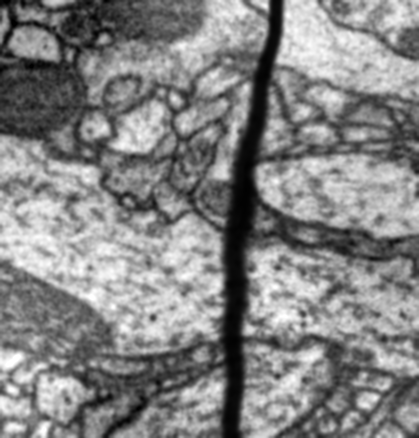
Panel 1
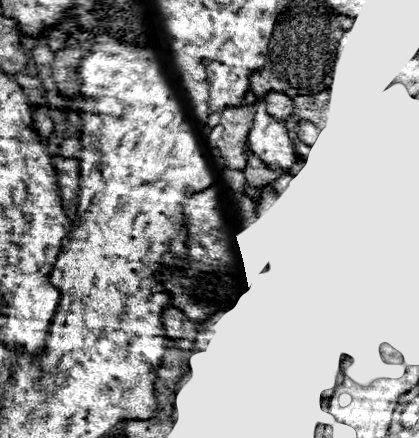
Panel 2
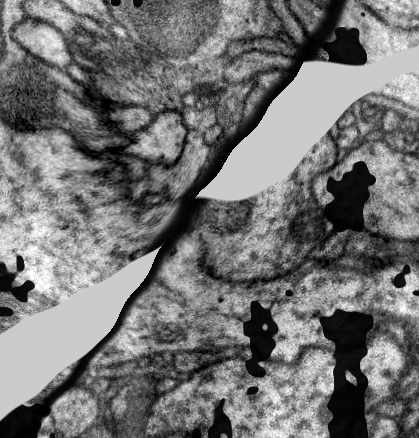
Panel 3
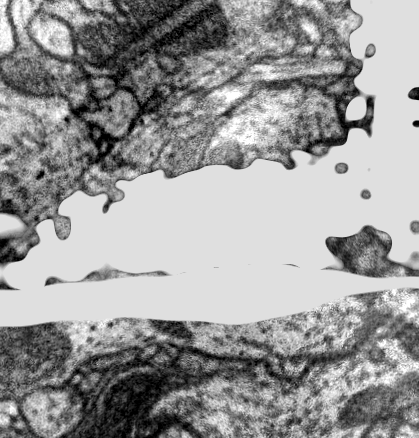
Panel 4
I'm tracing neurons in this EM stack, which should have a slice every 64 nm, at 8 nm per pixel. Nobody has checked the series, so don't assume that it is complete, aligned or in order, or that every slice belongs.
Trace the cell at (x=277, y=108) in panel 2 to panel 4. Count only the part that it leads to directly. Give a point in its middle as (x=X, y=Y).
(x=102, y=87)

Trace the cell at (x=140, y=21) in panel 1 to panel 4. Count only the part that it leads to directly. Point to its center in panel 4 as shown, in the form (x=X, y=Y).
(x=216, y=28)

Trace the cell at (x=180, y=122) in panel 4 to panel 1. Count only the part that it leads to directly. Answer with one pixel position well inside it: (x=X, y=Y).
(x=184, y=181)

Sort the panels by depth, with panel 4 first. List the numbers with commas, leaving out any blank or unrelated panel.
4, 3, 2, 1

